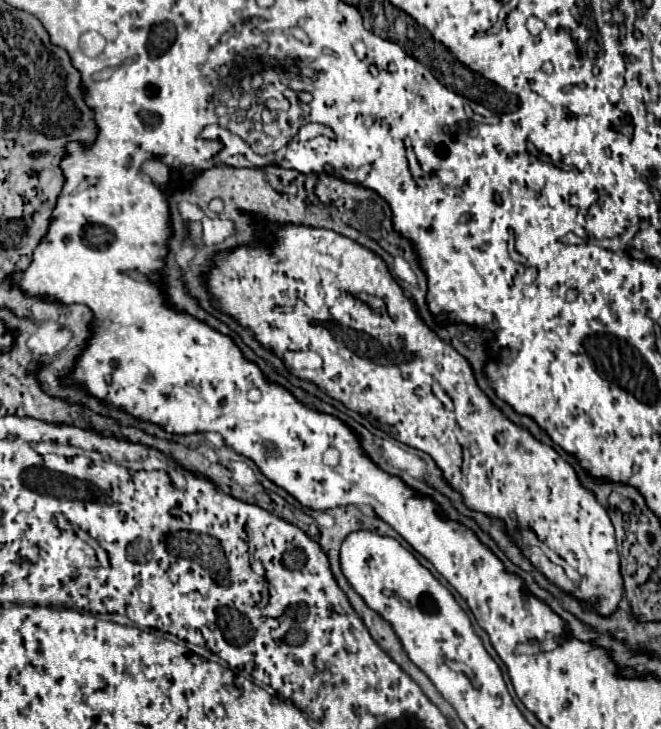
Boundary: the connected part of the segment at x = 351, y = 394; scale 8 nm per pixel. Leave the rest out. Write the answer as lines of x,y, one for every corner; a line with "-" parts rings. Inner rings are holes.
288,224
276,228
274,234
278,238
274,248
236,248
234,252
216,258
216,268
208,274
208,288
216,298
218,308
232,314
242,326
254,332
262,346
272,348
274,352
308,350
310,336
310,350
322,356
324,368
296,372
296,376
324,388
332,398
344,402
346,408
366,414
378,428
396,436
396,440
428,452
442,468
446,480
462,492
468,508
506,520
510,532
516,532
510,518
514,512
518,528
530,526
540,542
538,546
524,548
532,564
564,592
578,596
586,604
594,602
600,614
608,616
614,612
622,598
614,528
608,512
598,504
596,496
580,484
574,468
552,446
538,442
526,428
508,420
508,416
492,404
492,400
480,390
470,362
424,324
416,312
414,300
402,292
380,256
366,252
358,242
342,234
324,228
-
362,296
378,298
386,308
372,308
-
432,380
438,380
444,392
452,398
452,412
432,394
-
542,544
558,558
550,558

